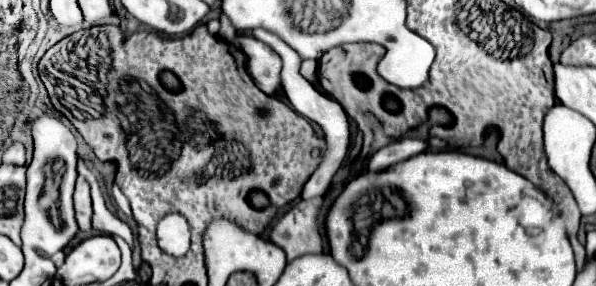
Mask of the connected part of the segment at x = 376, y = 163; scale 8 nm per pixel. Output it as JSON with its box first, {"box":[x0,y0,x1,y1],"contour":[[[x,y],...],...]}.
{"box":[369,137,429,173],"contour":[[[405,137],[405,139],[393,141],[369,157],[369,171],[375,171],[375,173],[385,171],[391,165],[397,165],[401,161],[407,161],[407,159],[427,153],[427,151],[429,151],[429,143],[421,141],[421,139]]]}

